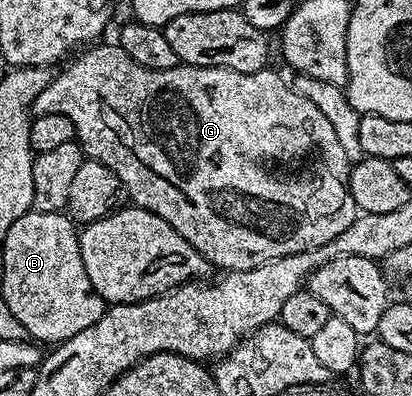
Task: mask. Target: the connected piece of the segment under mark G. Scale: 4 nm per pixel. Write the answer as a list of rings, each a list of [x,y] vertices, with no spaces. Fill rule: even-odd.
[[[103,43],[88,47],[91,49],[84,56],[77,57],[64,72],[56,71],[52,75],[49,86],[45,86],[41,94],[37,94],[33,105],[34,115],[65,114],[65,118],[73,122],[75,140],[83,149],[84,157],[101,162],[106,168],[113,170],[113,174],[117,174],[117,178],[123,183],[126,199],[136,208],[144,208],[165,218],[165,222],[169,222],[169,226],[173,226],[173,230],[177,230],[177,234],[181,234],[181,238],[185,238],[185,242],[189,242],[193,250],[197,250],[207,259],[208,265],[215,267],[216,264],[217,267],[223,268],[219,270],[224,273],[253,270],[265,262],[325,246],[333,242],[337,234],[353,226],[357,209],[353,194],[349,190],[352,161],[348,160],[344,148],[341,147],[329,118],[325,118],[325,114],[321,114],[321,110],[317,110],[317,106],[313,106],[313,102],[309,102],[309,98],[302,91],[294,92],[277,73],[271,72],[272,70],[241,74],[228,68],[198,68],[192,64],[180,64],[178,68],[169,70],[149,70],[133,62],[133,58],[129,58],[129,54],[125,54],[125,50],[121,50],[118,43]]]

